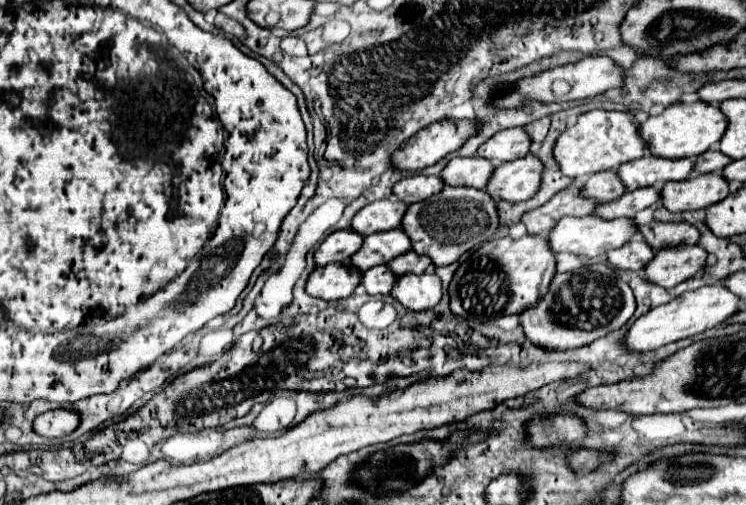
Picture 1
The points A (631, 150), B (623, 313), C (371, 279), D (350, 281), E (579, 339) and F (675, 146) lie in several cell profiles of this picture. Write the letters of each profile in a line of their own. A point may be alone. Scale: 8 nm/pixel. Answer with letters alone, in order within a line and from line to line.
A
B E
C
D
F

